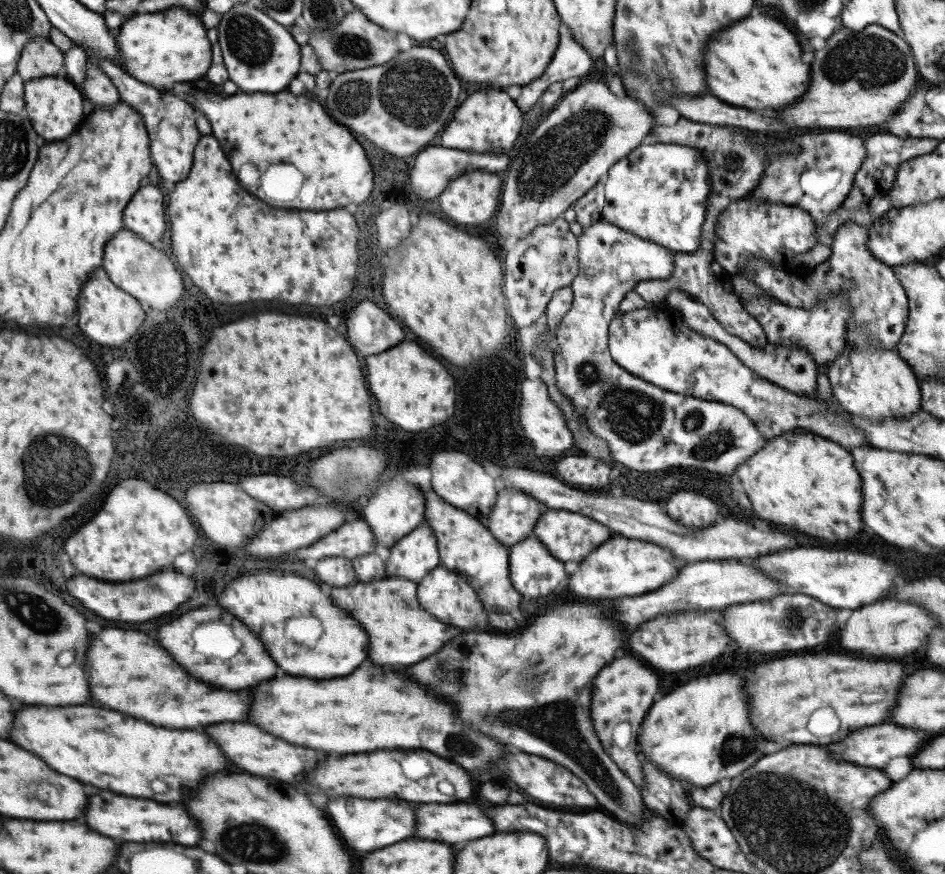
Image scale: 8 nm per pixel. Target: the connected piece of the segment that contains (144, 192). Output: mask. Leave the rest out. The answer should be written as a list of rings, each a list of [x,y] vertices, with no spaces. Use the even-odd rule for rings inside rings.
[[[143,186],[131,196],[122,210],[123,226],[145,242],[161,240],[165,230],[163,198],[155,186]]]

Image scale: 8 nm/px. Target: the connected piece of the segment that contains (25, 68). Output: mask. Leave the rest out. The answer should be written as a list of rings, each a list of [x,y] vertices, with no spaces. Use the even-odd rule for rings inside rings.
[[[31,37],[21,49],[16,62],[16,73],[23,82],[44,76],[63,74],[62,52],[48,39]]]

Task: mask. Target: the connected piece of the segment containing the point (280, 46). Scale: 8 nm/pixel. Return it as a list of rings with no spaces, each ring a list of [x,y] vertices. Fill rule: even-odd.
[[[247,2],[235,4],[221,16],[221,20],[215,28],[217,42],[222,54],[222,63],[227,71],[228,79],[234,82],[239,90],[275,94],[279,91],[287,90],[289,82],[296,78],[296,74],[299,73],[300,50],[297,43],[293,41],[288,28],[282,24],[277,24],[277,22],[271,20],[269,16],[260,12],[259,9],[256,9],[251,4]]]

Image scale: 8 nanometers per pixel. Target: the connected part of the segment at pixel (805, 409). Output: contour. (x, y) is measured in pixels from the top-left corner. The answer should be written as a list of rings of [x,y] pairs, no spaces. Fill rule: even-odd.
[[[646,307],[617,312],[608,326],[608,351],[619,368],[656,388],[738,408],[765,439],[803,429],[848,450],[870,445],[868,438],[851,422],[845,424],[839,413],[834,413],[820,401],[796,396],[751,373],[724,344],[690,330],[672,308],[668,314],[655,312],[655,316]]]

